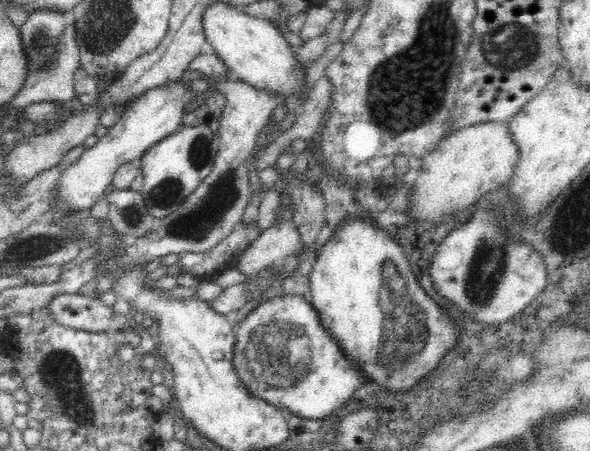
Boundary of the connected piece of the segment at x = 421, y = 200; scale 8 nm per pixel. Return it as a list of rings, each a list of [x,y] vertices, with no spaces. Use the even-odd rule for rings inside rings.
[[[490,120],[487,122],[473,123],[469,126],[456,128],[445,138],[440,140],[436,149],[430,151],[422,157],[422,166],[414,181],[414,191],[410,195],[410,216],[414,220],[430,220],[434,224],[439,224],[452,214],[464,211],[472,205],[479,205],[480,201],[490,195],[495,187],[508,184],[514,175],[516,163],[520,159],[520,148],[512,136],[512,130],[508,128],[509,122]]]

